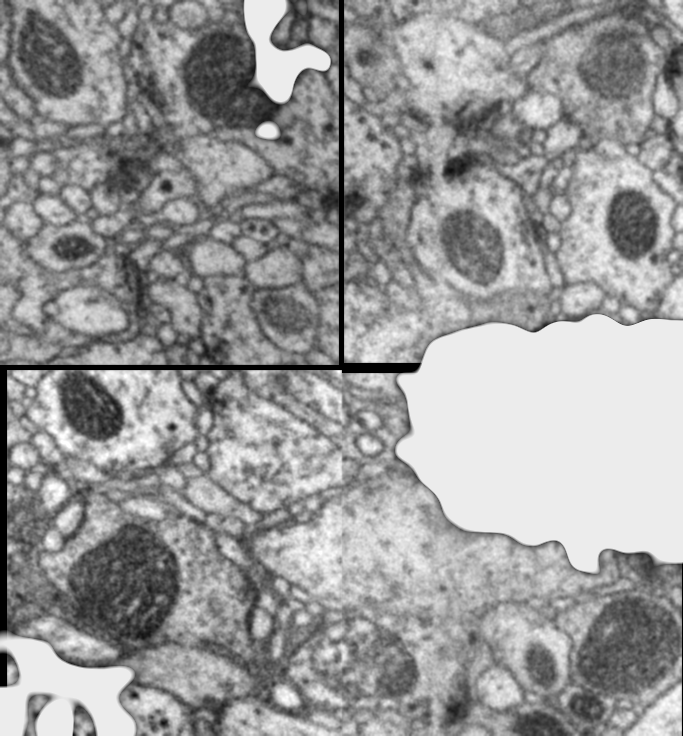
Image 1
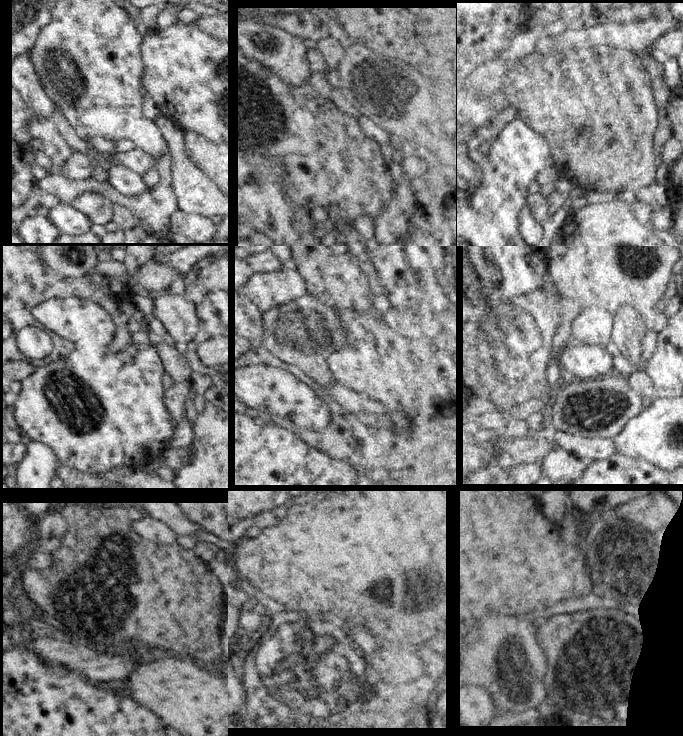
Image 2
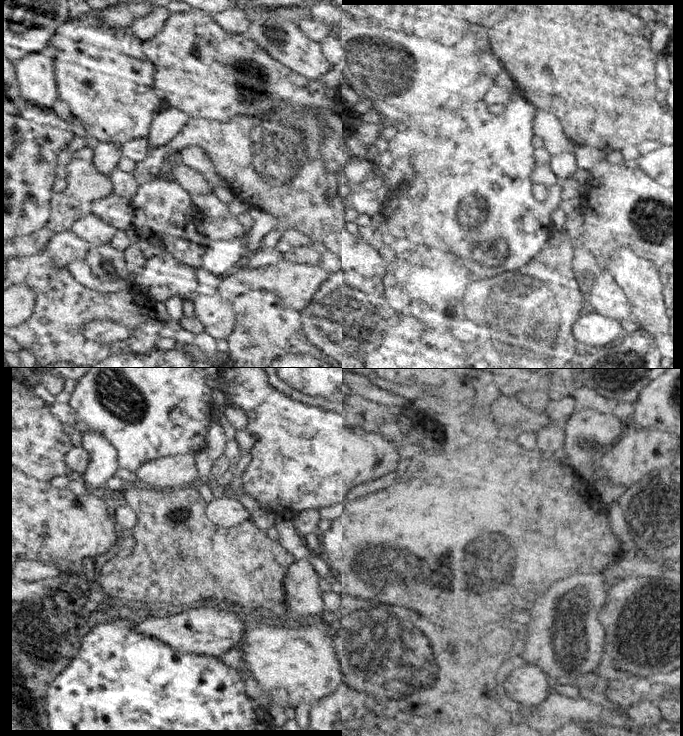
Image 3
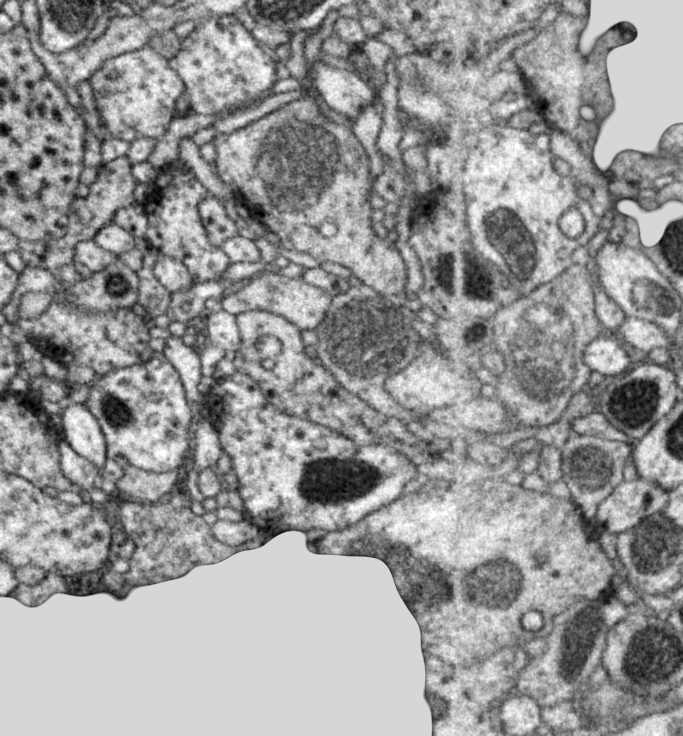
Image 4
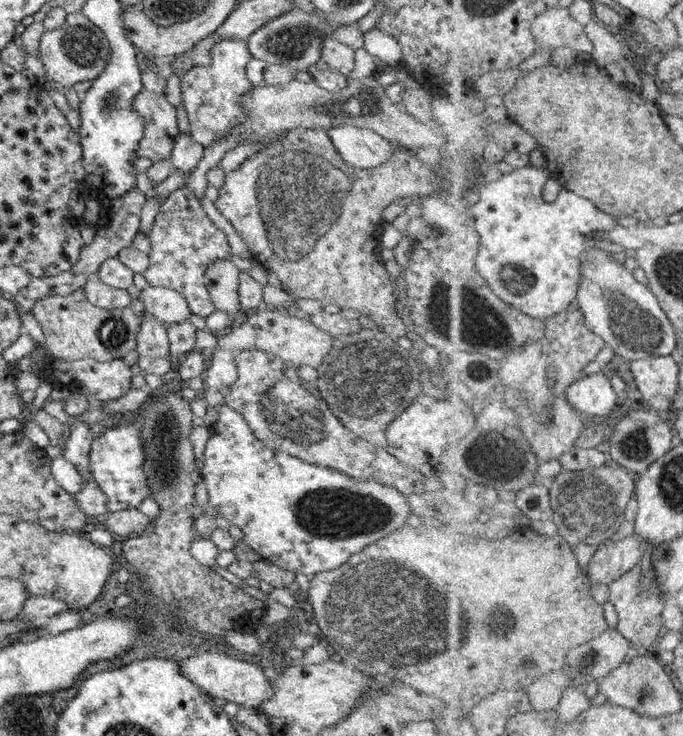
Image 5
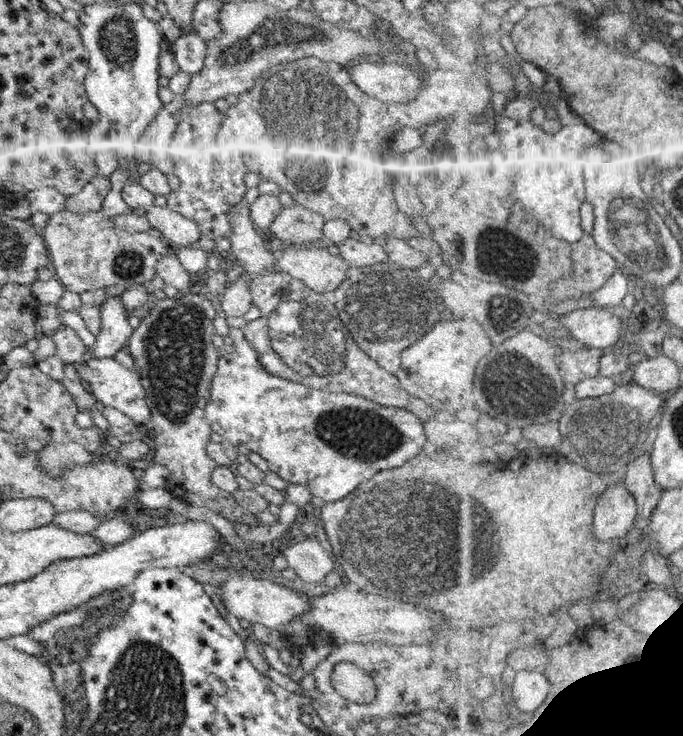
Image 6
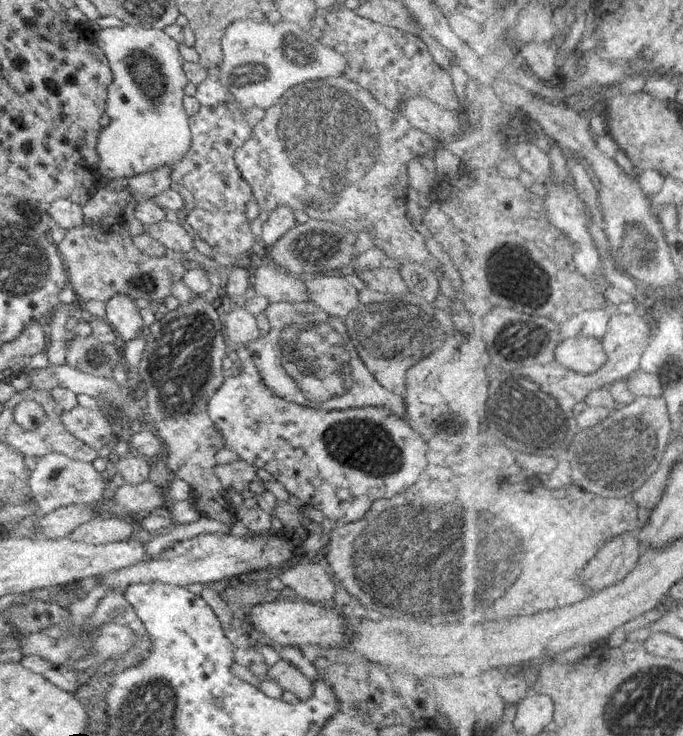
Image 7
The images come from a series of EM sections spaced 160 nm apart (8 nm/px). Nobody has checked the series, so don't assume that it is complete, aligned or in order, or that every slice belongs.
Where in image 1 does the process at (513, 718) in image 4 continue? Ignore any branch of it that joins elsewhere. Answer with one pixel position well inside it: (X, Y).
(498, 689)

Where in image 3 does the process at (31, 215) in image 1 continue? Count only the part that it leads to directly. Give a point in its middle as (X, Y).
(64, 247)

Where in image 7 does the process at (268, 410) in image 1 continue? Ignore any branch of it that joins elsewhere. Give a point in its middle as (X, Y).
(340, 462)

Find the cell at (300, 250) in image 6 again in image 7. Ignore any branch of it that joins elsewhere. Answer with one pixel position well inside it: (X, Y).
(335, 295)

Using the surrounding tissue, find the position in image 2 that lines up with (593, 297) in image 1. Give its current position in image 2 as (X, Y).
(584, 325)

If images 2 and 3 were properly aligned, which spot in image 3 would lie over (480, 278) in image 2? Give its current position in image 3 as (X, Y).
(485, 252)

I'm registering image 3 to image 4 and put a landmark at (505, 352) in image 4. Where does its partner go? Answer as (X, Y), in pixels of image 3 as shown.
(487, 333)

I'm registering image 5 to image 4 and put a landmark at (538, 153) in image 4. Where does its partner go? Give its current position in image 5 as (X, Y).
(536, 190)

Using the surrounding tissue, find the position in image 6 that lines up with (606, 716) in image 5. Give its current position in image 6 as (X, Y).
(617, 642)

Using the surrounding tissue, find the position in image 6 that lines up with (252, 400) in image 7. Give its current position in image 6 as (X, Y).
(245, 385)

